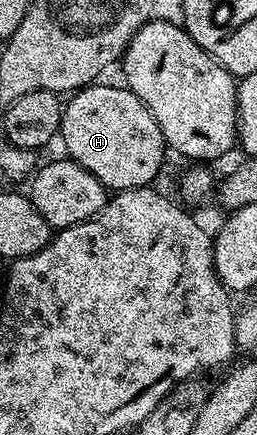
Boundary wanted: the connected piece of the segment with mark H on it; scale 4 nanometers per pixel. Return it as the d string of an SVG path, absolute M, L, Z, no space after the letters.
M98 81L93 85L75 91L65 100L62 109L60 143L66 146L65 154L79 163L92 177L96 177L111 192L127 191L137 187L151 186L162 167L162 158L168 155L166 139L162 136L156 117L125 86L105 87L105 82Z

